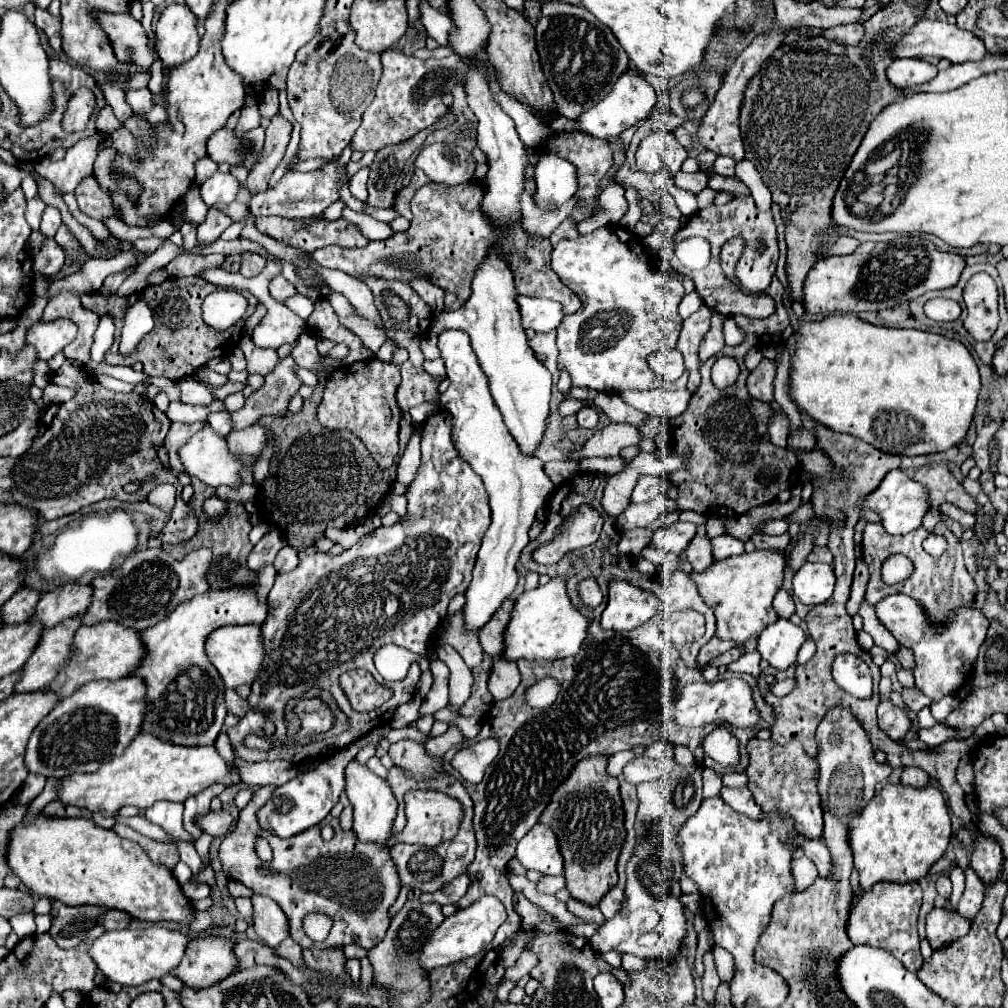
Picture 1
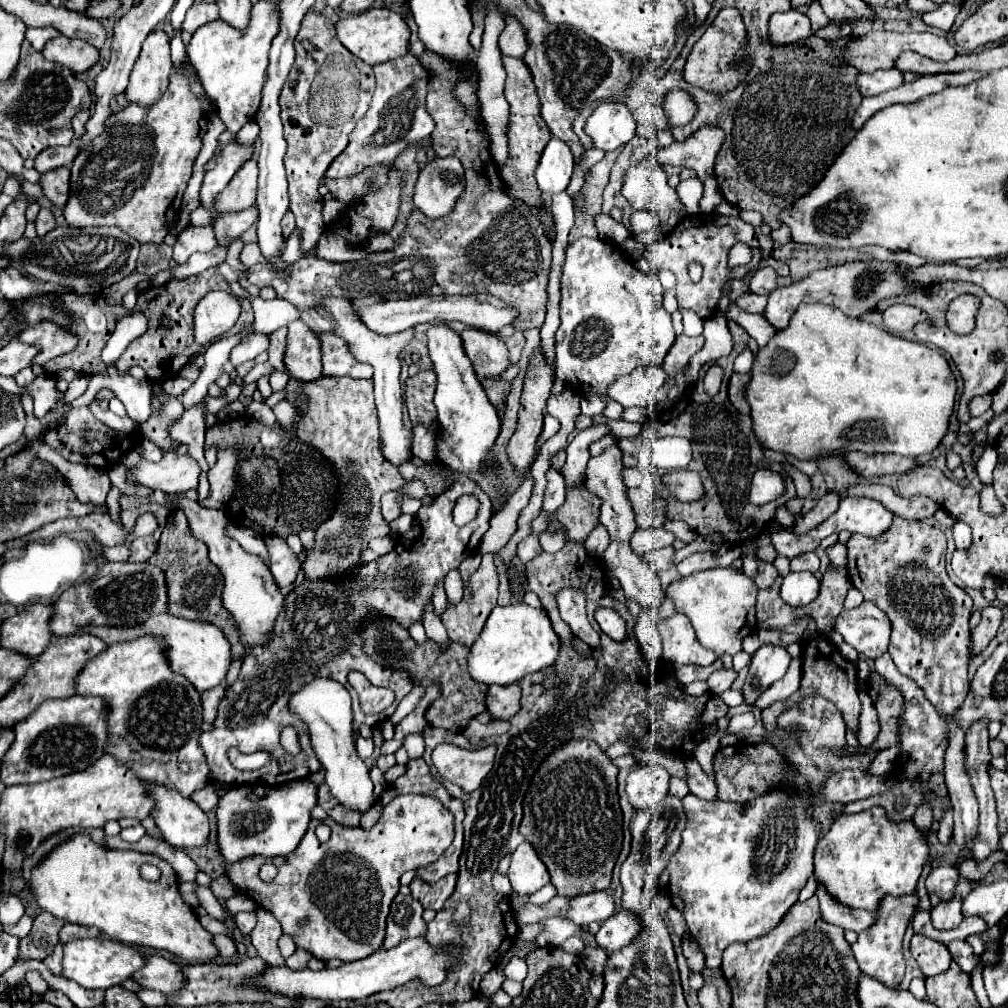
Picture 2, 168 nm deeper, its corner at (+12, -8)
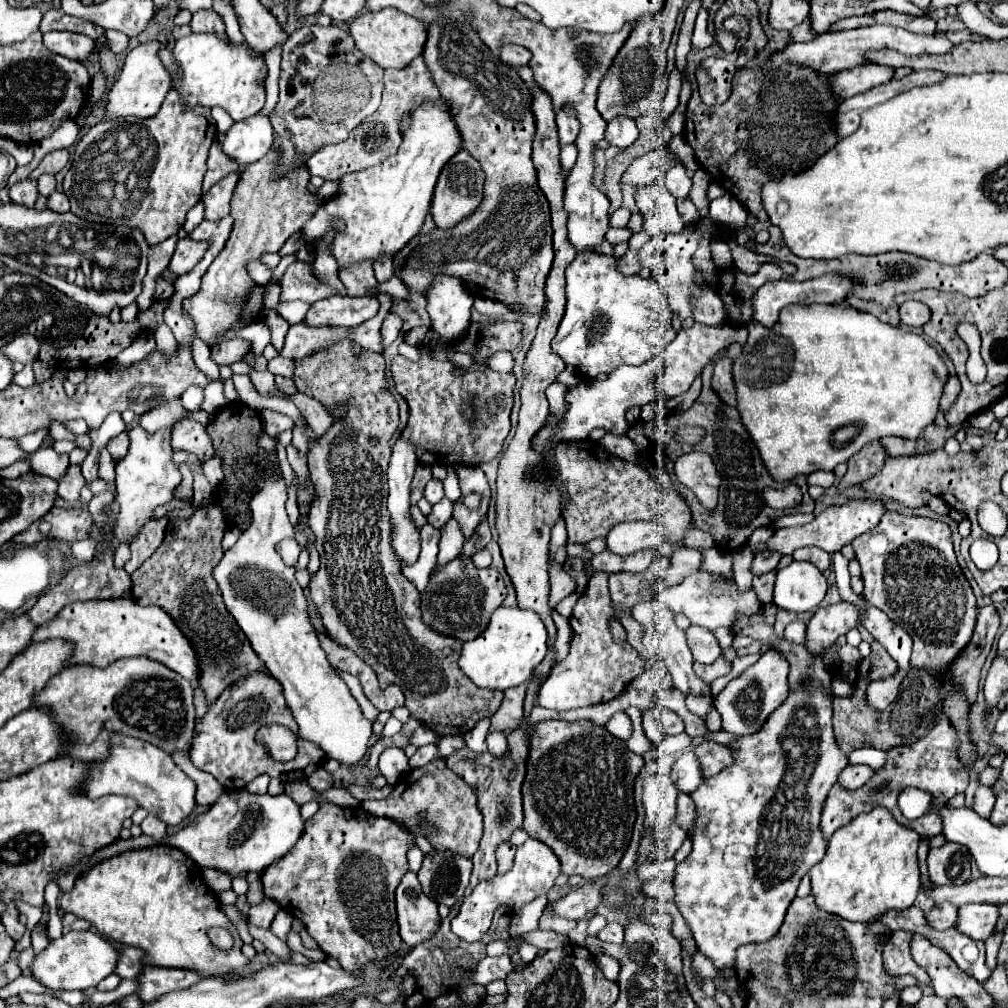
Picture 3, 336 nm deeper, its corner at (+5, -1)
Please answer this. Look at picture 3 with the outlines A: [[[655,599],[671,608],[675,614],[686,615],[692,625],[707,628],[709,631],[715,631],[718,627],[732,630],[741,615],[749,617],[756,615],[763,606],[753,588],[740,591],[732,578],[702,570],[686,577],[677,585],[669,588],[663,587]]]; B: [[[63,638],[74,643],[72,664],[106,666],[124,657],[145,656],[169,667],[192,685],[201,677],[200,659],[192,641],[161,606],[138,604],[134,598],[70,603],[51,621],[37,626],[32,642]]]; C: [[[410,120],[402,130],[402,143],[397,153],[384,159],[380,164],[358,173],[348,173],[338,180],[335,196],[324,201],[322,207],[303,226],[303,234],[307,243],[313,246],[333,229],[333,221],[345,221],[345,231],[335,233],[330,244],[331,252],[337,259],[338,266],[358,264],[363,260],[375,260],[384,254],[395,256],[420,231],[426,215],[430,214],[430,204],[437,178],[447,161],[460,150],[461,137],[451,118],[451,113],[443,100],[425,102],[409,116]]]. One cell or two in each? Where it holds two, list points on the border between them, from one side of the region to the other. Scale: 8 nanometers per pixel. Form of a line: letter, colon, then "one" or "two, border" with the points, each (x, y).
A: one
B: one
C: one

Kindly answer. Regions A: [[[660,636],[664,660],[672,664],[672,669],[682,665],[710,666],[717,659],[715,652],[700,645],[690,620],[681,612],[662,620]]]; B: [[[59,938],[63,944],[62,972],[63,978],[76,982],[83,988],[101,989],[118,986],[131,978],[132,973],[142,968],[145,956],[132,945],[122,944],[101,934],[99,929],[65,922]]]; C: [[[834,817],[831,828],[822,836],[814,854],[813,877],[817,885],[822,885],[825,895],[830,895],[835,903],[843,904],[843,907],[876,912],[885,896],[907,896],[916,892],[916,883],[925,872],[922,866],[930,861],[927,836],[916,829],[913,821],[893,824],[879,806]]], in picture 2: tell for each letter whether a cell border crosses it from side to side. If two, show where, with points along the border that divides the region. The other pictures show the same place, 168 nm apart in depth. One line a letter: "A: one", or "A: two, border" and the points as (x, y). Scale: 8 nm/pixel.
A: one
B: two, border (102, 934), (96, 937), (72, 938), (63, 944)
C: one

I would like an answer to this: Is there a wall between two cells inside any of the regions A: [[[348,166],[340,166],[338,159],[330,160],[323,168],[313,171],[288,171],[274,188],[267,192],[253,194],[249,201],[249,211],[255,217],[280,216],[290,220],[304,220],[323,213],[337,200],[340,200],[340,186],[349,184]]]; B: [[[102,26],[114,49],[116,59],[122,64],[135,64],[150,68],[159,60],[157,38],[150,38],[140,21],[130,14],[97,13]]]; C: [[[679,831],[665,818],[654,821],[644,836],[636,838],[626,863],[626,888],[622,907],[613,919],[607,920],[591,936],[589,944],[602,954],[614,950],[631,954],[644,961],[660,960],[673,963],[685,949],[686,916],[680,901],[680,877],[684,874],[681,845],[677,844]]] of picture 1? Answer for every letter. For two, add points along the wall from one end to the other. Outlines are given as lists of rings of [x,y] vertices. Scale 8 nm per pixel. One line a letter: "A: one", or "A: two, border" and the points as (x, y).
A: one
B: one
C: one

